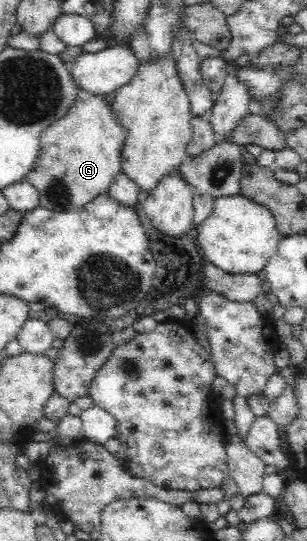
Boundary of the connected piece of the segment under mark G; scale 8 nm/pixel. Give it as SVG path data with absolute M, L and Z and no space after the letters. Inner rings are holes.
M75 86L76 97L70 104L68 111L62 116L52 120L49 127L42 133L41 145L33 168L26 175L25 180L32 184L39 192L40 206L55 212L62 209L81 208L105 194L115 176L122 173L121 156L127 139L127 130L117 119L111 98L106 95L95 95Z

